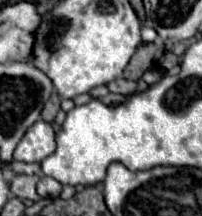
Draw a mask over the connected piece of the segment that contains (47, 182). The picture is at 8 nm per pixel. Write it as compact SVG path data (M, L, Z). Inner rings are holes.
M42 176L38 180L38 194L42 198L58 198L62 192L62 184L50 176Z

